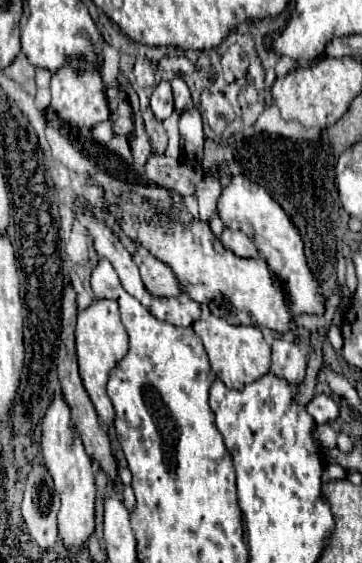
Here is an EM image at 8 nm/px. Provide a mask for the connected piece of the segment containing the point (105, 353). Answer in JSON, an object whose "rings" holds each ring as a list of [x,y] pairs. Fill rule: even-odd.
{"rings":[[[94,300],[86,310],[78,314],[76,352],[78,352],[78,366],[80,366],[80,376],[84,380],[84,388],[88,396],[92,398],[92,404],[100,416],[100,422],[110,426],[114,422],[114,406],[106,394],[106,382],[108,382],[110,370],[128,352],[128,334],[124,330],[118,304],[114,300]]]}

